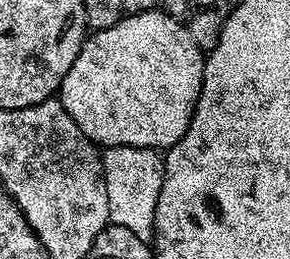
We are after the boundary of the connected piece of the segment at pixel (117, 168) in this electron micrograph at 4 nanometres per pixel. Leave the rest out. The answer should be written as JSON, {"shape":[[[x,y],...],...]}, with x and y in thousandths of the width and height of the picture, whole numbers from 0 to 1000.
{"shape":[[[400,564],[352,587],[359,718],[372,718],[379,861],[455,888],[469,919],[507,934],[531,923],[538,780],[572,683],[572,625],[555,583],[469,564]]]}

